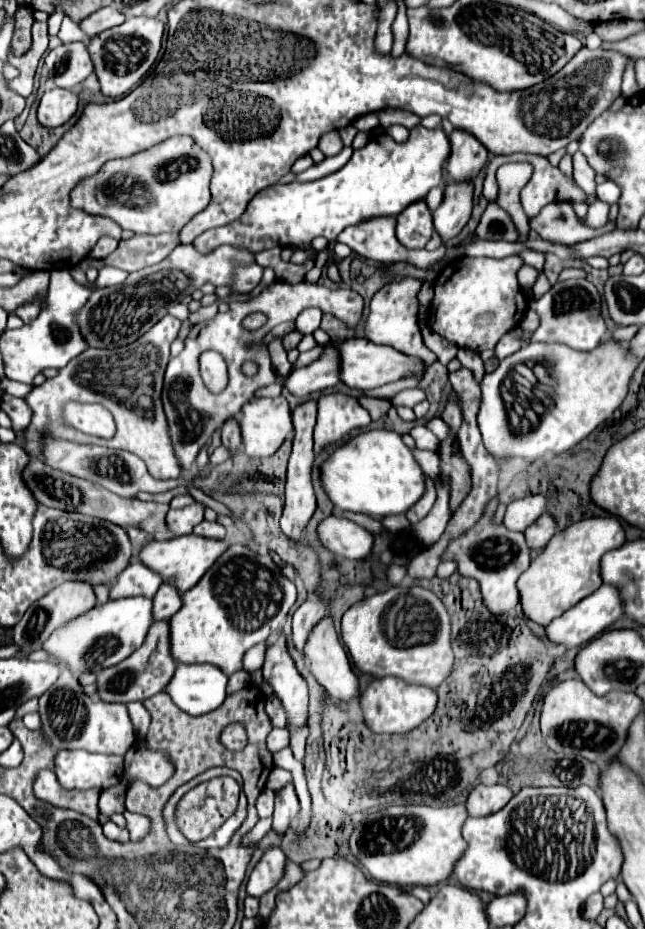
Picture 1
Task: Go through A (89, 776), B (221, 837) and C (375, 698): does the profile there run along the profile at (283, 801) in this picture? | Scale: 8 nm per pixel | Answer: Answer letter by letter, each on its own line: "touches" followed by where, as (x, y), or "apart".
A: apart
B: apart
C: apart

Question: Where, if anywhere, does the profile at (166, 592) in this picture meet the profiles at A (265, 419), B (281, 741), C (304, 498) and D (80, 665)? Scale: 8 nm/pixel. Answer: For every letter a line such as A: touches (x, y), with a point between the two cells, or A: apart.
A: apart
B: apart
C: apart
D: touches (152, 609)

